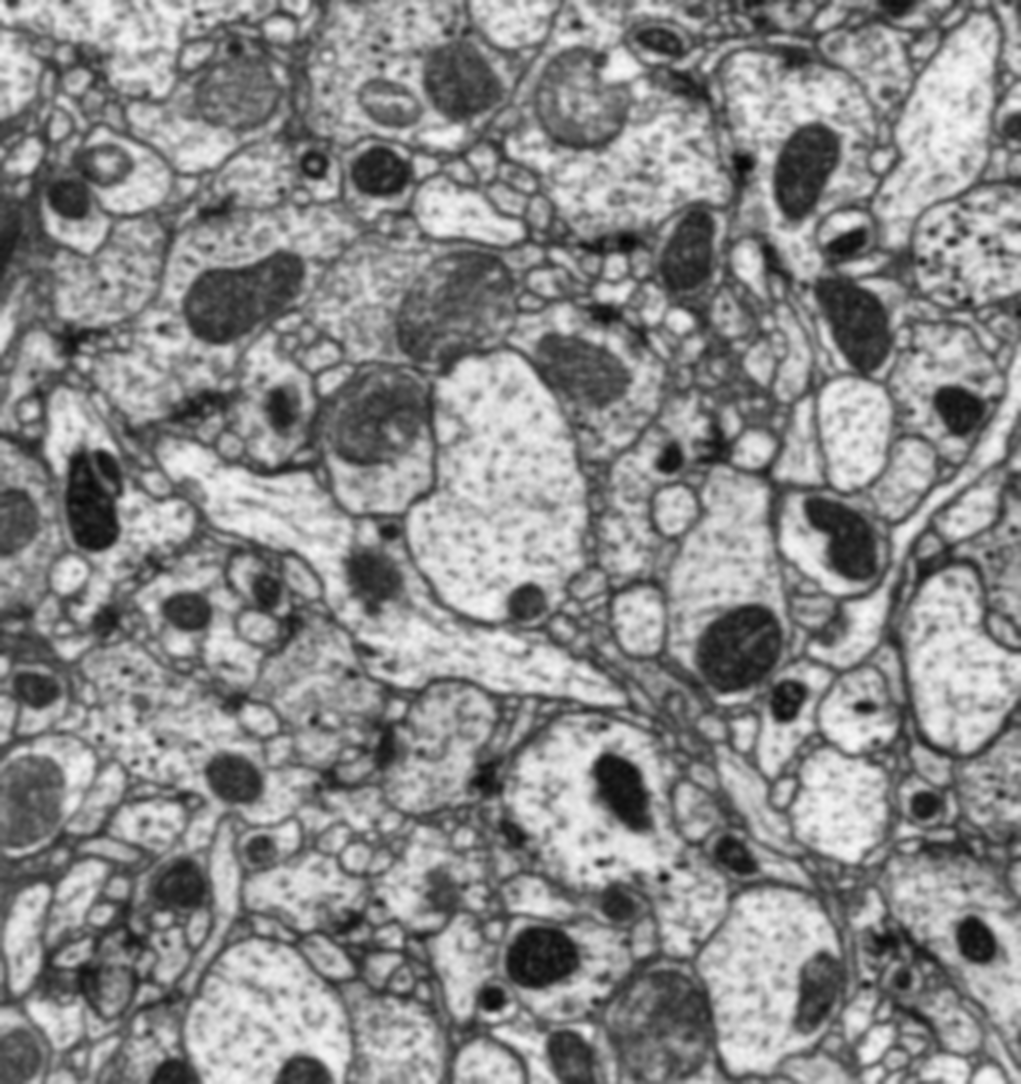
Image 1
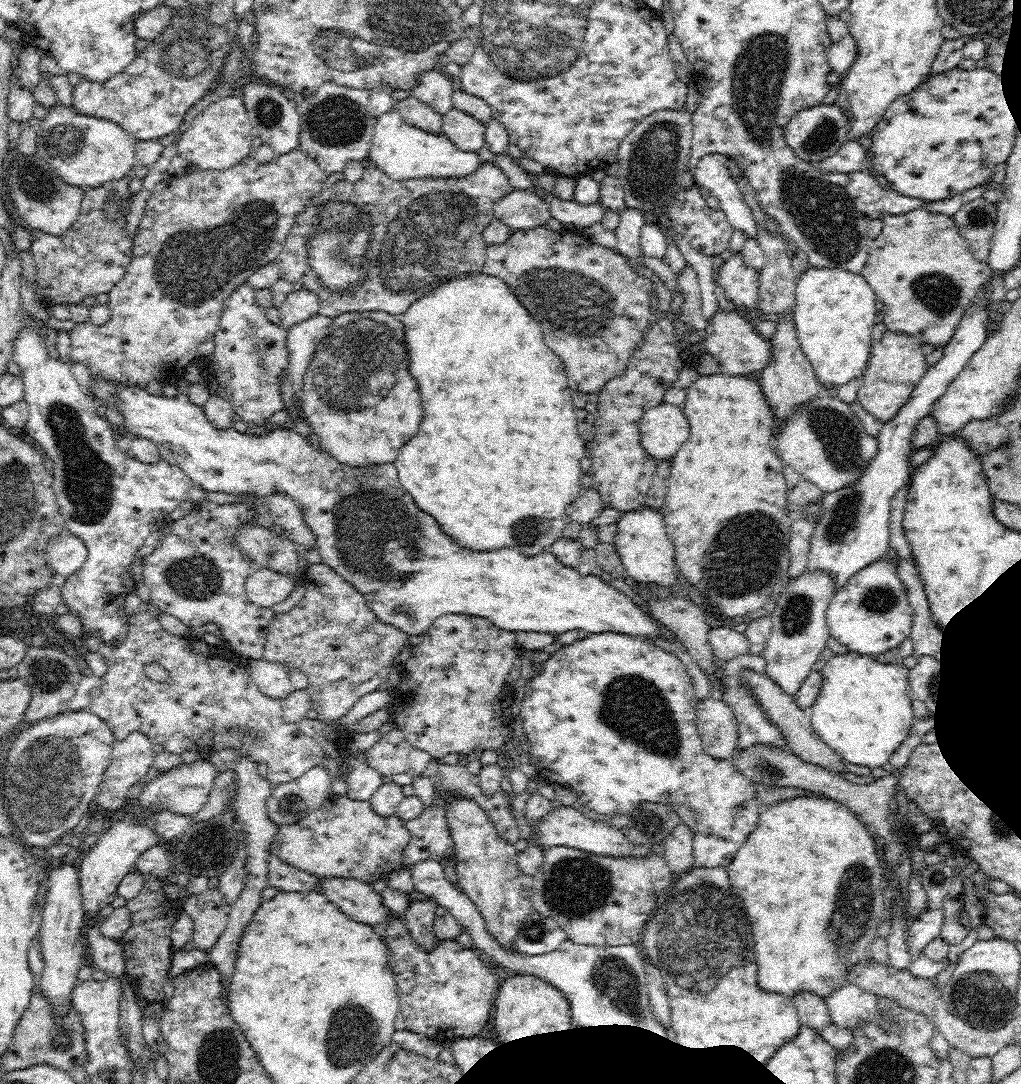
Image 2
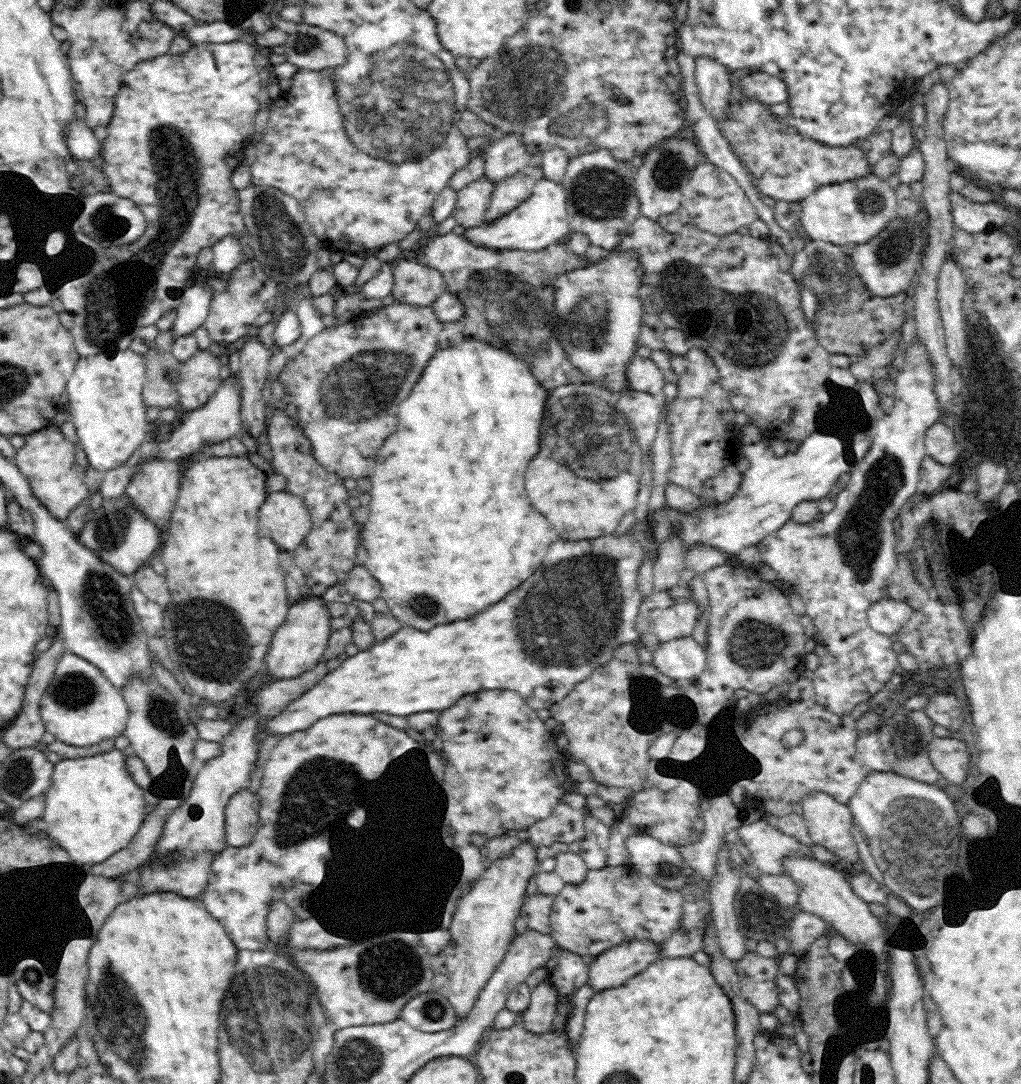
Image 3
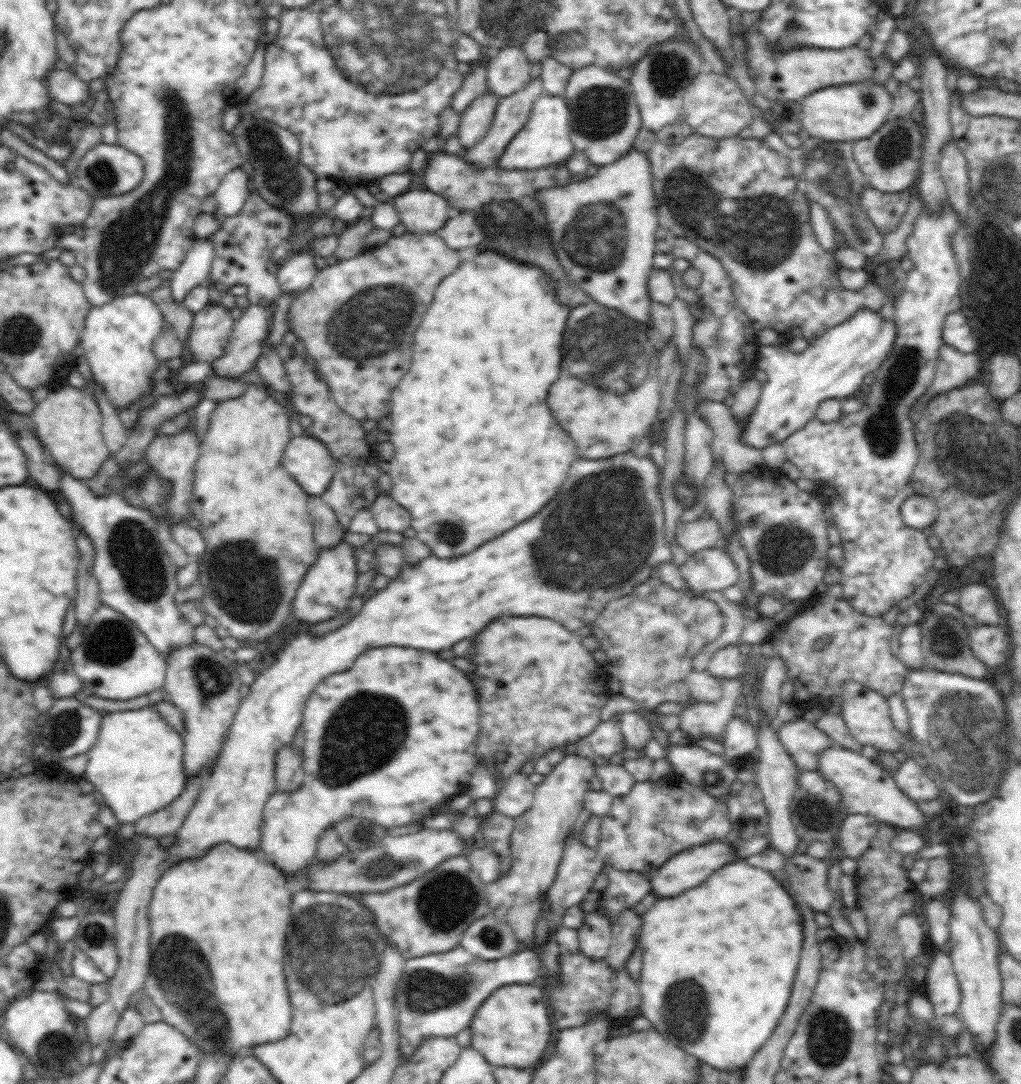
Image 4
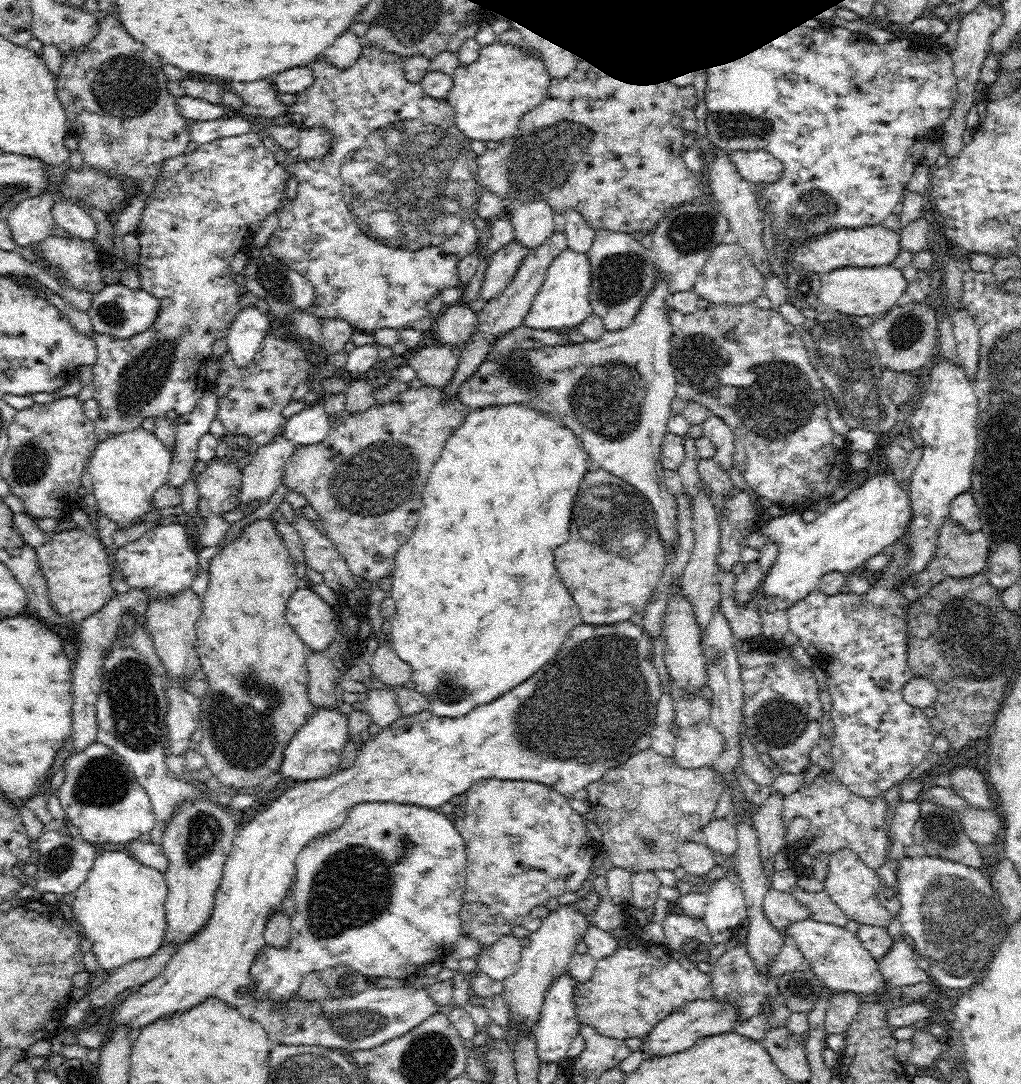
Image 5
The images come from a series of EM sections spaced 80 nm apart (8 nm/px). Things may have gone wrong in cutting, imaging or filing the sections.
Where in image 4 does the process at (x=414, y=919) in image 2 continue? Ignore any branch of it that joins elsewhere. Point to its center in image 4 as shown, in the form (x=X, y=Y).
(x=596, y=936)

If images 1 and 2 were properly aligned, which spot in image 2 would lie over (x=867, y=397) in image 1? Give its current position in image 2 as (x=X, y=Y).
(x=847, y=294)

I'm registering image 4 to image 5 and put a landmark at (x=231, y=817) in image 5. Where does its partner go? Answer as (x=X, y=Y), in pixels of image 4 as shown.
(x=240, y=671)

